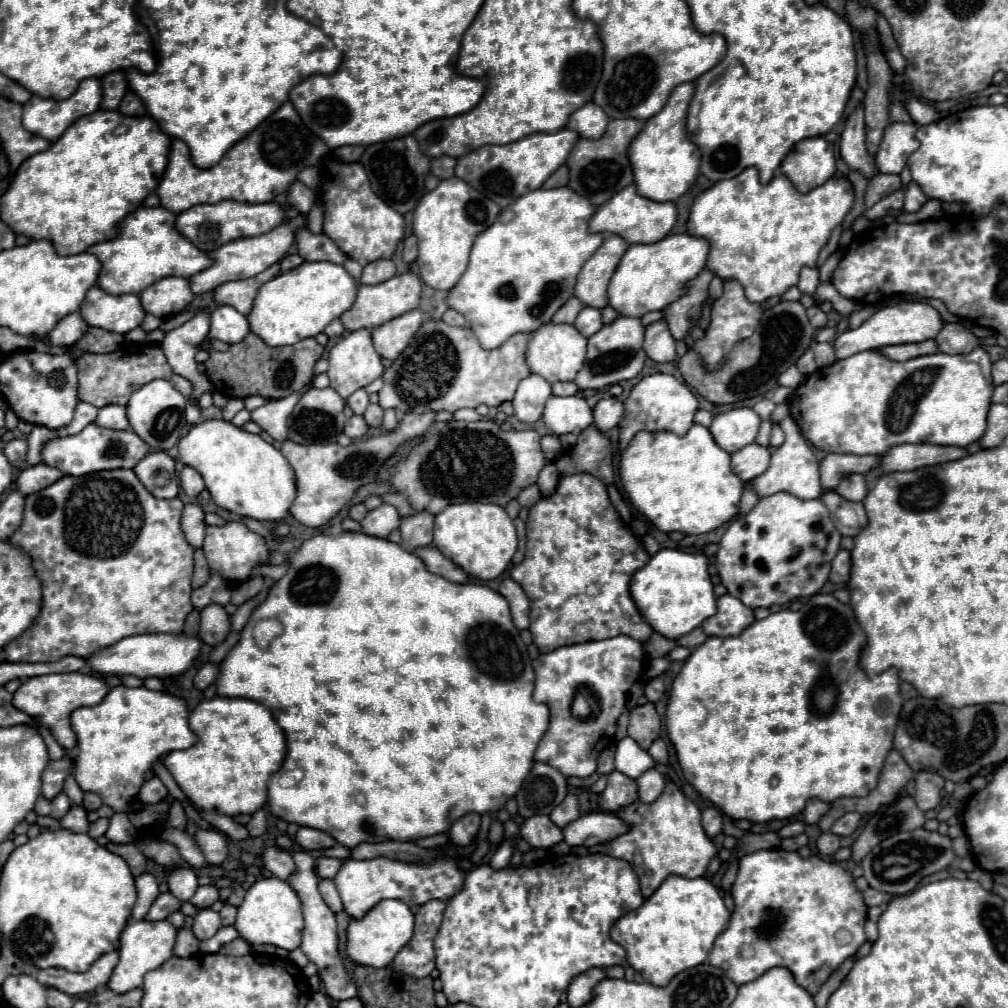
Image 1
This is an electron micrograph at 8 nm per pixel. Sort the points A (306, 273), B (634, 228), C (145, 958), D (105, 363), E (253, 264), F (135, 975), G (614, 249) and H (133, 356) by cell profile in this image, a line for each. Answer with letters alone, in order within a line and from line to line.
A
B
C F
D H
E
G

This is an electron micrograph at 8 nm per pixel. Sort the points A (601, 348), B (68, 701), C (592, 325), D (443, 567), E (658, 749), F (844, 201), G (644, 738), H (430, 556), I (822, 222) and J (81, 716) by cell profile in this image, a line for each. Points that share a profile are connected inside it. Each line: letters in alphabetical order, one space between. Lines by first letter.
A
B
C
D H
E
F I
G
J

